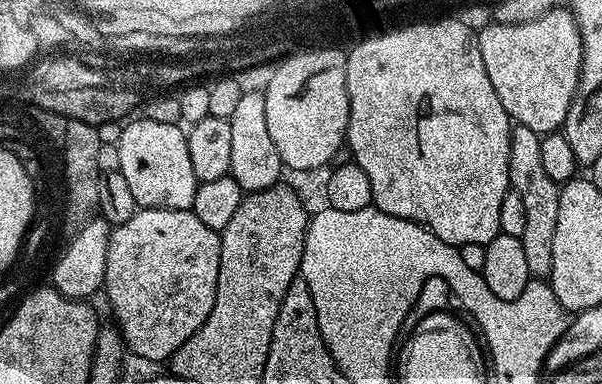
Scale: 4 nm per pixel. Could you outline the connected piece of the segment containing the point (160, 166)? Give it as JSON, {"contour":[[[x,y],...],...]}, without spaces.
{"contour":[[[138,117],[134,123],[126,122],[122,137],[117,143],[119,149],[119,171],[127,180],[131,194],[135,196],[138,208],[162,207],[188,211],[195,201],[198,179],[192,168],[188,153],[188,134],[176,123],[163,125]]]}

